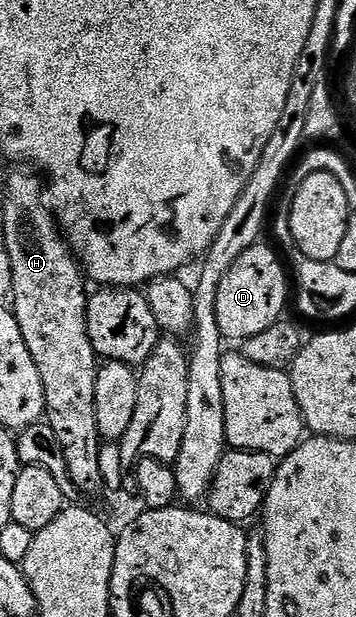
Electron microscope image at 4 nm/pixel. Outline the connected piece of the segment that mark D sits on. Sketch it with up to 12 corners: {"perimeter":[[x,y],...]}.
{"perimeter":[[245,249],[217,289],[224,340],[280,322],[289,275],[274,249]]}

